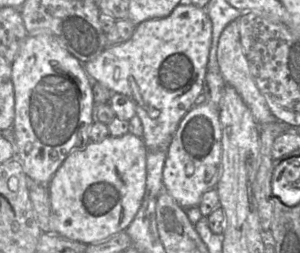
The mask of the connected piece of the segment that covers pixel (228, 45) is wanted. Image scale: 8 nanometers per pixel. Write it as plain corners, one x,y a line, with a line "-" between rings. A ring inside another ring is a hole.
238,20
231,21
219,37
217,63
225,83
237,91
260,126
277,120
250,72
240,42

